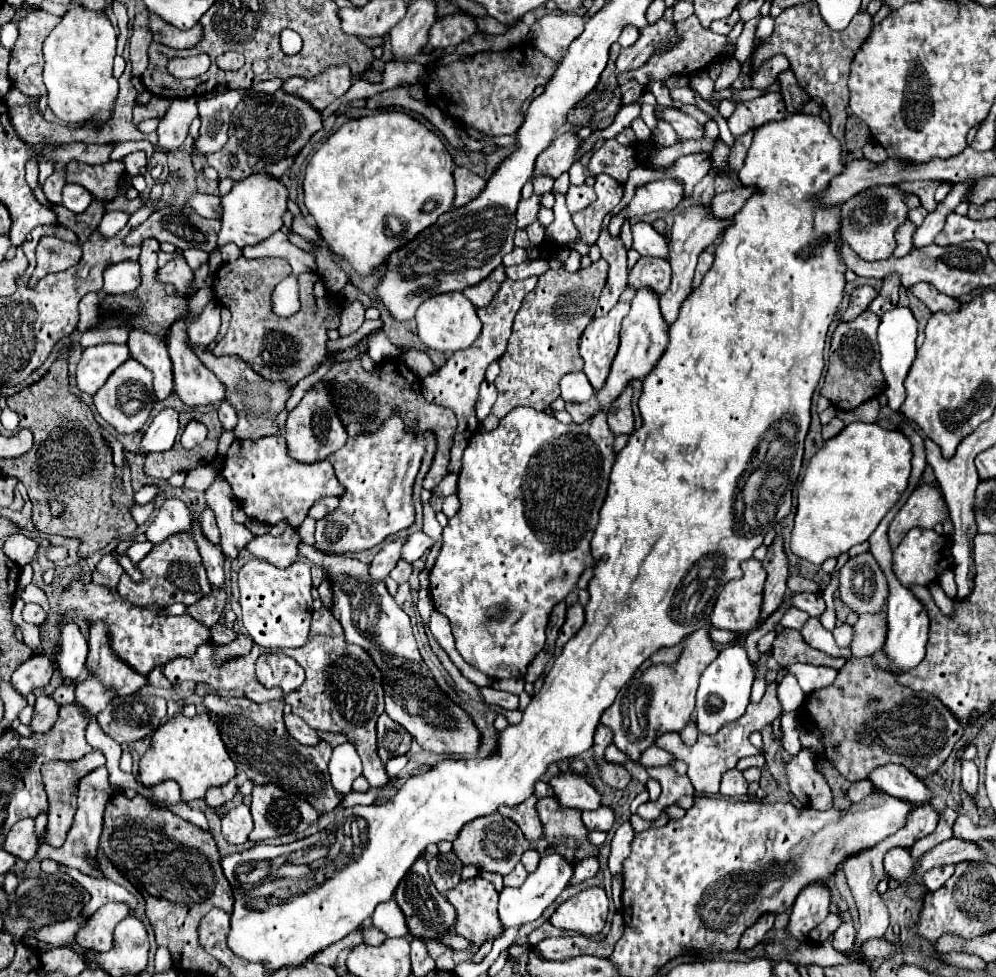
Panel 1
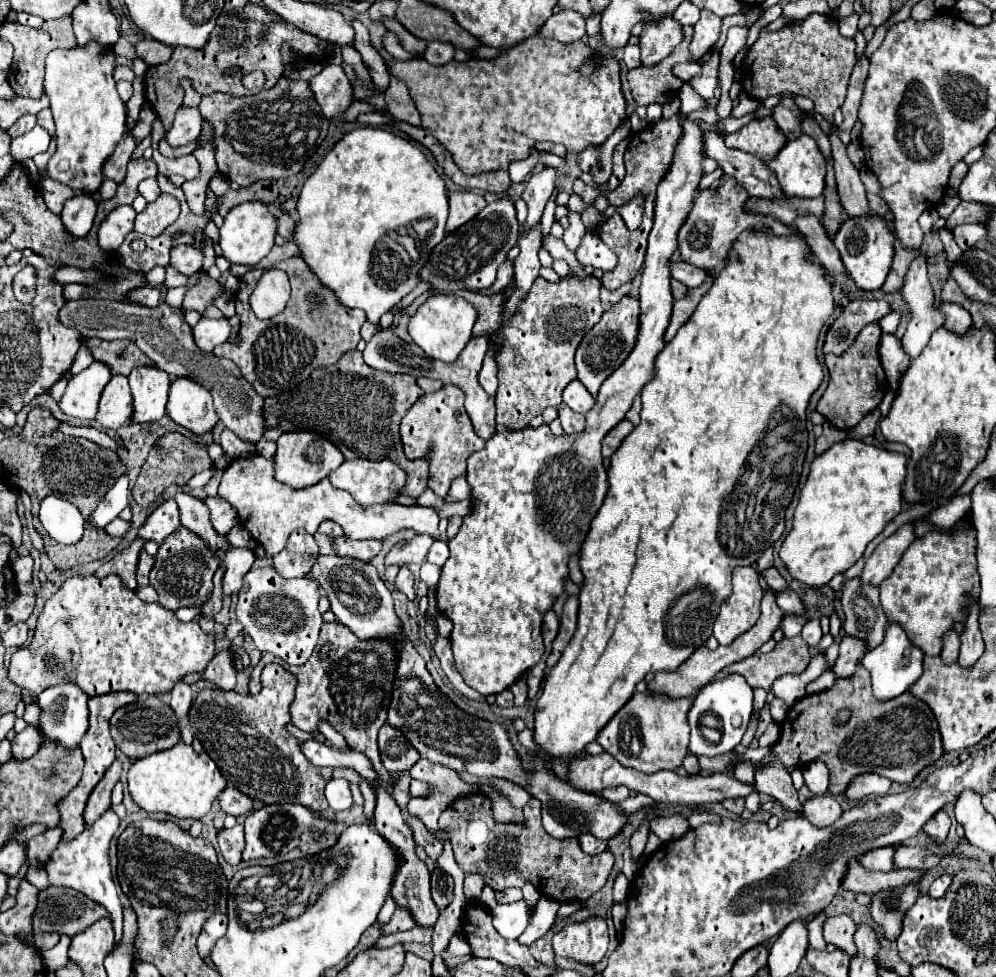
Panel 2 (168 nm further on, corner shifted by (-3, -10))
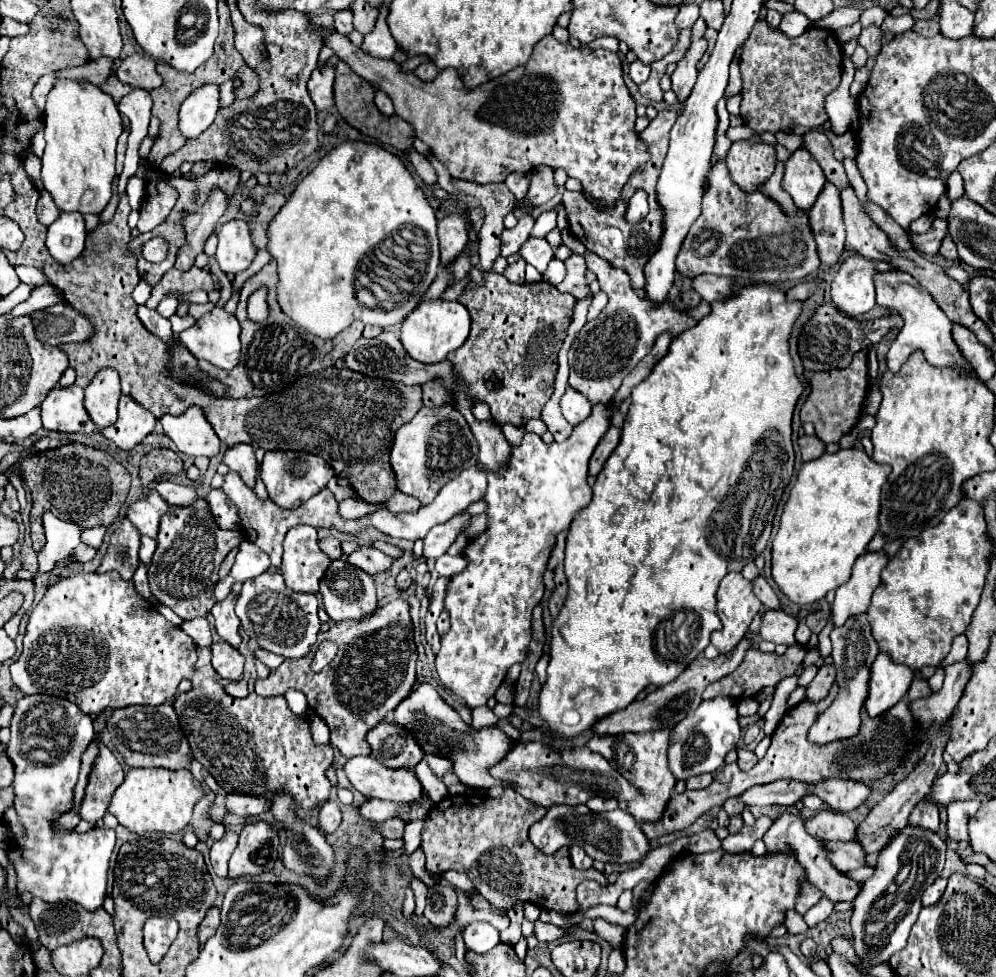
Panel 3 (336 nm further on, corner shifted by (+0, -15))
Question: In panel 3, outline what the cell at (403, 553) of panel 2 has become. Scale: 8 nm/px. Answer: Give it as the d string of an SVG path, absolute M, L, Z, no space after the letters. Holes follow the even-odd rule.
M455 516L445 524L439 524L435 528L429 530L429 534L423 540L423 556L425 558L437 558L443 556L447 552L447 548L453 544L453 540L457 538L457 534L463 530L463 526L467 524L469 516Z

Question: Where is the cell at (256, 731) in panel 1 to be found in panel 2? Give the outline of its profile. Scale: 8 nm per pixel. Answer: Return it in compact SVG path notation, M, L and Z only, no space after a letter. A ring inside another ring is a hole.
M268 665L262 671L262 691L258 695L242 695L218 687L204 689L194 697L188 719L204 751L218 763L222 777L238 791L264 805L298 803L310 811L324 811L328 809L324 787L332 779L332 767L312 765L302 753L298 739L286 729L290 703L294 701L294 683L294 675L286 669Z

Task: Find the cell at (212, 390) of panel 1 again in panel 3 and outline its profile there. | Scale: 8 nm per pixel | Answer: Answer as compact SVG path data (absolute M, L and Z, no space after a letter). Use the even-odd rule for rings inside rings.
M191 406L179 416L161 416L159 422L163 424L165 434L175 442L179 452L211 458L221 450L219 438L207 424L207 418L203 418L203 408L199 406Z

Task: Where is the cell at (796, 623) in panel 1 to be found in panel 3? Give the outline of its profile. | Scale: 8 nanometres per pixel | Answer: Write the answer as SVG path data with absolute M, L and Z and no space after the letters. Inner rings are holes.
M767 610L763 616L763 624L759 628L759 638L775 644L791 646L795 644L797 620L781 610Z

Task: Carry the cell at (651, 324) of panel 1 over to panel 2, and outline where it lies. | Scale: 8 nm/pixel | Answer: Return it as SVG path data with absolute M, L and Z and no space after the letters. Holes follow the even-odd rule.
M684 119L682 135L676 141L674 157L668 173L662 177L656 189L656 215L654 227L650 231L642 285L640 285L640 335L634 351L602 383L596 405L586 413L586 427L580 433L572 435L552 435L548 425L540 425L536 429L520 429L520 431L502 431L496 433L482 451L476 451L468 459L466 479L472 487L472 515L464 517L460 533L448 543L450 557L442 567L440 583L438 583L438 611L446 615L452 623L452 651L458 673L464 681L476 689L482 697L498 695L508 689L522 673L526 673L532 665L540 661L544 655L542 643L542 617L552 609L552 603L560 593L564 593L564 579L568 577L568 557L576 555L586 539L586 531L596 511L600 509L606 491L608 491L608 475L602 465L600 443L604 435L616 427L632 407L634 397L642 391L642 387L650 381L654 359L662 351L662 335L672 315L672 291L670 291L670 259L678 249L678 231L684 225L690 209L694 205L694 197L698 185L704 177L702 171L704 161L704 131L692 121Z

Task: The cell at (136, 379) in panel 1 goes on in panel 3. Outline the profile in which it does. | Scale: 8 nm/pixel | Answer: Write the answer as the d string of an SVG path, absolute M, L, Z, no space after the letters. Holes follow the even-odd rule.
M113 368L101 370L85 388L85 410L99 430L115 424L117 404L121 396L119 374Z

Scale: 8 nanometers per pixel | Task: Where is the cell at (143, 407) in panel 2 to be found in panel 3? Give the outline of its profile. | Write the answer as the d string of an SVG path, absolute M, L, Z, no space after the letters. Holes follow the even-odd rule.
M121 396L119 402L119 418L113 426L101 430L105 438L115 442L121 450L131 450L135 444L139 444L149 432L153 432L157 418L151 416L151 412L139 408L131 396Z

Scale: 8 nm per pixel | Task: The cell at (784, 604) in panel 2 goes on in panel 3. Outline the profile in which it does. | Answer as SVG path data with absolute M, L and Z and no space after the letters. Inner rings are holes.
M757 578L753 580L753 592L755 596L763 602L763 606L767 610L781 610L781 602L777 598L777 594L773 592L773 588L769 586L769 582L765 578Z

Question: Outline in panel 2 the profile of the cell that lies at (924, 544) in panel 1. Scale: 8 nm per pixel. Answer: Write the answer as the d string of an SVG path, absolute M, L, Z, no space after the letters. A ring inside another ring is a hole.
M954 525L946 531L928 531L910 543L892 575L880 583L880 603L888 623L898 623L912 645L936 657L944 647L944 633L954 623L964 623L968 605L978 599L974 527Z

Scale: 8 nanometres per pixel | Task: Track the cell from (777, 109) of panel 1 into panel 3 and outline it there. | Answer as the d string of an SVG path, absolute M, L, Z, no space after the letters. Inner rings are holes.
M739 140L733 142L727 152L727 168L731 178L745 192L753 192L759 184L763 184L773 174L775 162L777 150L767 142L753 144L749 140Z

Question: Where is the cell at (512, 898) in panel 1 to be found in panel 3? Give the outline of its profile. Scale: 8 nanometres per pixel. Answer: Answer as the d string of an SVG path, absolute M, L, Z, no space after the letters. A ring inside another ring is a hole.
M471 922L463 932L463 940L467 950L475 950L479 954L485 954L497 944L501 944L499 930L489 922Z

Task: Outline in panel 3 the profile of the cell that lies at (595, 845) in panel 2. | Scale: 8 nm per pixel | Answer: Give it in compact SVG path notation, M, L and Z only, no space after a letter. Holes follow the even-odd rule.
M571 846L569 852L571 852L571 862L573 862L575 868L585 870L585 868L589 868L589 866L593 864L591 856L587 856L587 852L585 852L583 848L579 848L579 846Z

